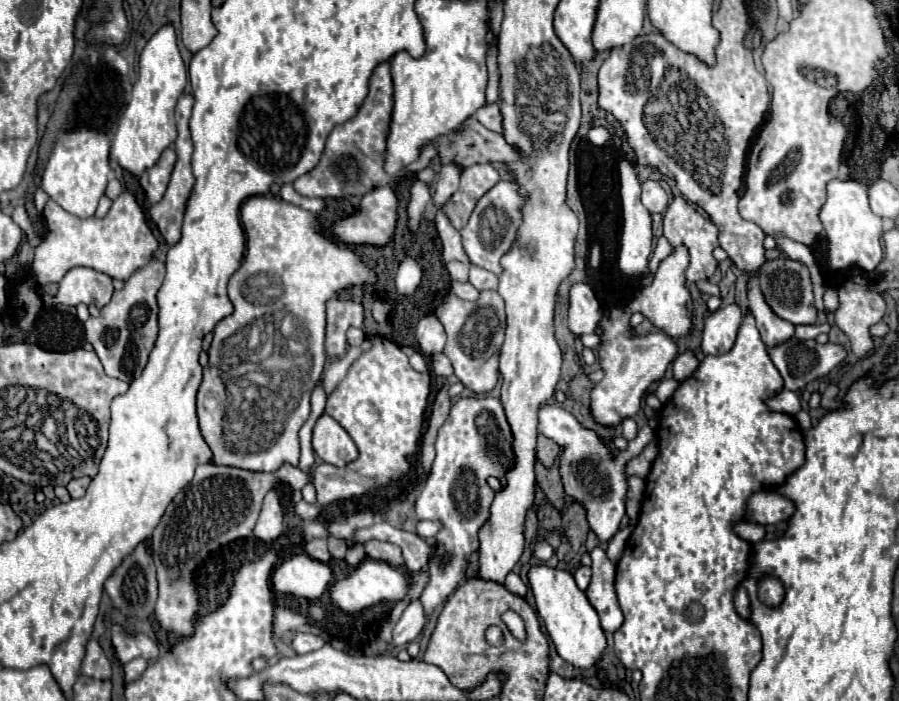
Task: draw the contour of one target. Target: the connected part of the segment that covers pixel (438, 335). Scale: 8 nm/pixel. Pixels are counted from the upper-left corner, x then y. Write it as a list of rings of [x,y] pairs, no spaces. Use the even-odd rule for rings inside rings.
[[[427,315],[417,325],[417,341],[425,355],[441,353],[445,347],[445,331],[435,315]]]

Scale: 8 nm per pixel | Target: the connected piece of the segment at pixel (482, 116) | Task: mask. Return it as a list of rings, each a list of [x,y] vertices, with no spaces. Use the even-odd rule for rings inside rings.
[[[491,103],[491,105],[483,105],[475,111],[475,119],[487,127],[489,131],[495,131],[495,133],[501,133],[501,113],[499,113],[499,105],[497,103]]]

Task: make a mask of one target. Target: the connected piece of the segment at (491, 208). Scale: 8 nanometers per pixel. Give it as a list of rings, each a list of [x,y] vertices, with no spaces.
[[[499,181],[493,189],[489,189],[473,209],[467,225],[461,229],[461,241],[463,249],[471,261],[471,265],[483,267],[487,271],[493,271],[499,275],[499,259],[509,251],[511,243],[515,241],[515,231],[519,227],[521,219],[521,205],[523,197],[517,193],[515,181]]]

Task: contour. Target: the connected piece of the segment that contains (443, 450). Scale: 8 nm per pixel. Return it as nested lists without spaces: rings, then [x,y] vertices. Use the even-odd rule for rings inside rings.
[[[493,397],[459,399],[439,429],[435,451],[431,473],[415,501],[415,517],[419,521],[429,519],[441,523],[435,535],[437,545],[427,565],[429,583],[419,597],[427,617],[457,589],[469,555],[479,549],[479,529],[489,521],[489,507],[495,499],[495,491],[487,485],[487,479],[497,477],[501,487],[505,487],[505,475],[515,465],[513,433],[501,401]],[[443,557],[447,557],[447,563],[441,563]]]

